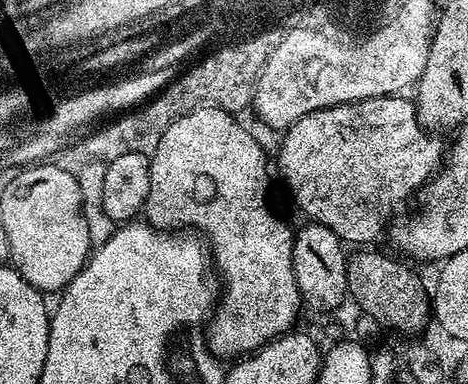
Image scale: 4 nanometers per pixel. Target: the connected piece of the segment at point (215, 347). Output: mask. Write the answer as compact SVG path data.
M201 108L189 112L185 116L181 116L173 124L169 124L169 128L165 132L165 136L161 136L161 140L157 144L154 154L150 155L151 159L151 183L149 184L149 196L145 207L145 222L148 226L154 226L155 229L164 232L196 232L207 234L205 237L206 245L209 247L209 258L219 269L219 274L223 277L223 299L218 299L217 305L214 307L213 313L210 315L207 326L207 346L216 359L231 358L238 359L240 356L250 356L268 342L278 338L279 335L288 333L292 329L291 326L299 318L299 308L301 309L301 297L297 284L297 276L294 274L294 240L295 235L292 227L289 228L277 215L271 211L271 206L267 203L267 158L263 155L263 150L259 147L259 142L239 123L240 119L234 114L218 110L217 108Z

